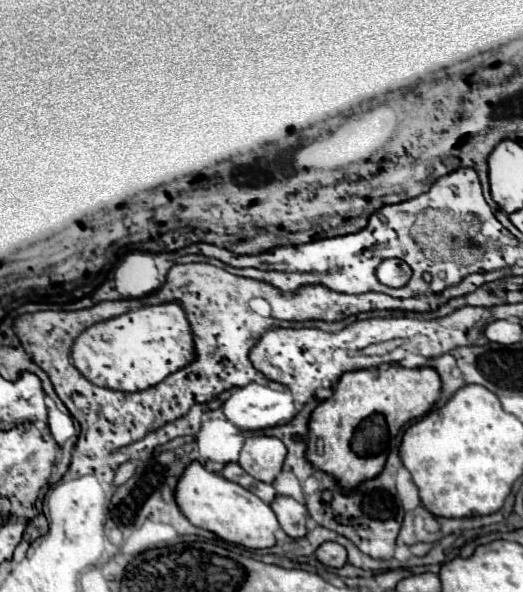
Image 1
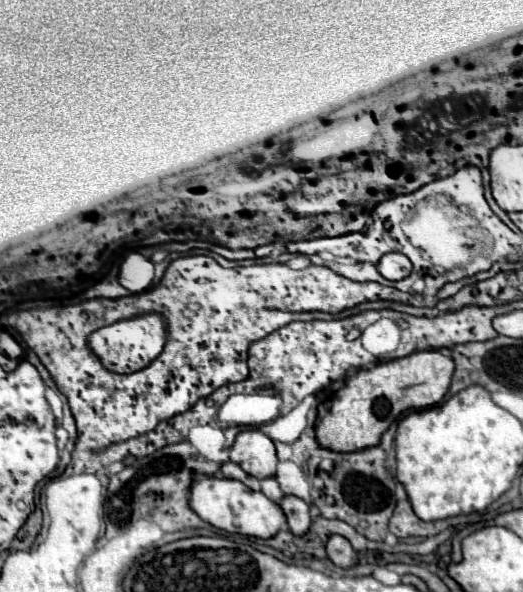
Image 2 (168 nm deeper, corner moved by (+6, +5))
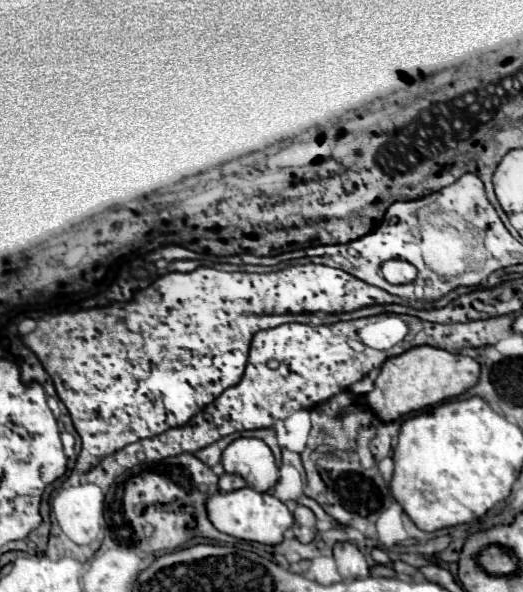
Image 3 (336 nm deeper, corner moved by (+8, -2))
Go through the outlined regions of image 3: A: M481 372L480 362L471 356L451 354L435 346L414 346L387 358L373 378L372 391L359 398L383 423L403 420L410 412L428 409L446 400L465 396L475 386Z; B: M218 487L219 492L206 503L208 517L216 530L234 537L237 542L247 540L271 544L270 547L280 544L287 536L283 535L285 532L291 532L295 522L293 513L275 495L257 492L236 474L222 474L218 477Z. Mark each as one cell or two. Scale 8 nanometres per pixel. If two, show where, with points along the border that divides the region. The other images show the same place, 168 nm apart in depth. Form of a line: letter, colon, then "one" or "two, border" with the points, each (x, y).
A: one
B: two, border (247, 485), (230, 491), (219, 491)

